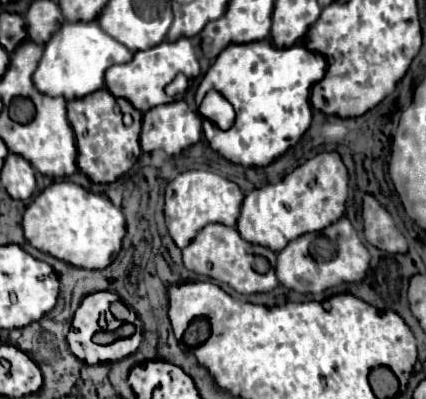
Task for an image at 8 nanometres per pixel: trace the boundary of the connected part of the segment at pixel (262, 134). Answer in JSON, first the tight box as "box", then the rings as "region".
{"box":[195,40,327,166],"region":[[[259,40],[259,42],[249,42],[249,44],[239,44],[239,46],[227,46],[213,66],[207,70],[203,76],[199,88],[195,94],[195,102],[202,102],[203,96],[209,90],[221,92],[235,108],[235,122],[229,130],[221,130],[217,124],[211,120],[203,118],[203,134],[209,142],[209,146],[219,152],[225,160],[241,164],[241,166],[267,166],[275,158],[283,155],[287,148],[299,142],[299,138],[305,134],[311,122],[311,104],[309,104],[309,92],[311,86],[323,78],[327,70],[325,58],[321,54],[315,54],[307,50],[305,46],[291,46],[291,48],[275,48],[271,40]]]}

